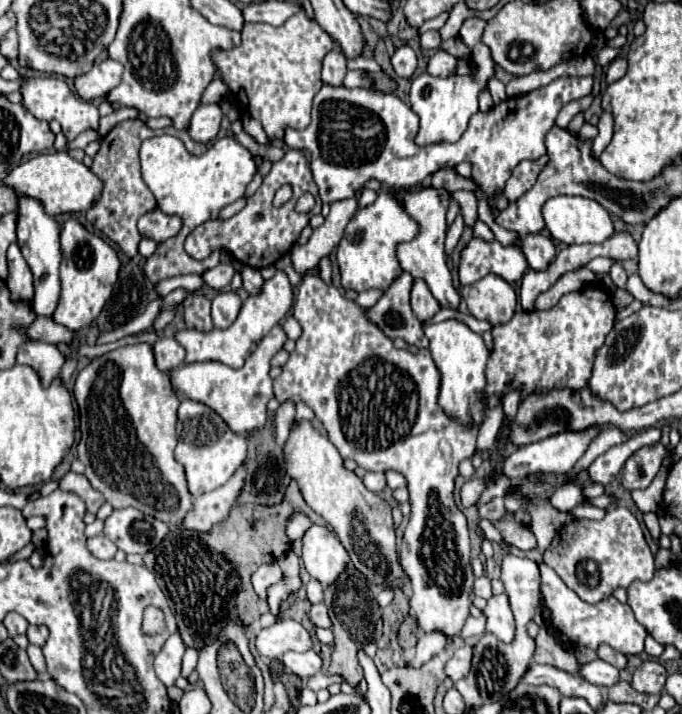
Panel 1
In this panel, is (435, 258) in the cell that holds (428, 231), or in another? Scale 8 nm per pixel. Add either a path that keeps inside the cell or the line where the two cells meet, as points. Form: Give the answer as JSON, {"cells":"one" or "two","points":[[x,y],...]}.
{"cells":"one","points":[[432,258]]}

